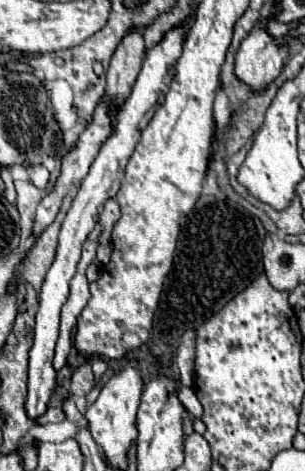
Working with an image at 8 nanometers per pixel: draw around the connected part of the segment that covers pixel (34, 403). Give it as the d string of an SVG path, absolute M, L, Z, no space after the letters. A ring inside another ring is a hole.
M169 35L169 39L165 39L165 43L161 43L161 47L153 47L153 51L149 51L145 55L143 67L141 67L139 77L133 85L133 91L131 91L129 99L125 101L125 107L121 107L121 115L117 115L117 131L113 131L113 139L107 139L103 143L97 159L93 161L93 165L89 169L89 175L81 183L81 187L73 199L73 205L61 225L57 255L55 255L51 269L45 275L41 293L39 293L35 343L33 343L33 349L29 355L29 395L25 401L25 409L27 409L29 419L37 419L47 411L49 401L51 401L51 393L57 385L57 379L55 379L57 371L53 369L53 355L55 355L55 343L59 337L59 313L61 313L63 303L69 297L69 281L73 279L75 267L81 259L81 245L87 241L87 235L97 225L105 201L117 195L117 191L121 187L121 179L125 177L125 167L127 167L129 155L133 153L137 141L141 139L141 131L149 125L149 121L157 113L157 107L161 107L161 103L165 103L165 93L169 91L169 83L175 77L177 59L181 57L183 39L185 39L185 35Z

